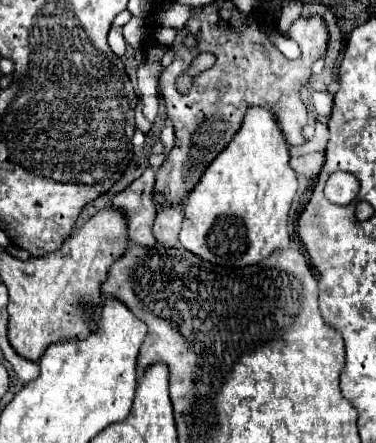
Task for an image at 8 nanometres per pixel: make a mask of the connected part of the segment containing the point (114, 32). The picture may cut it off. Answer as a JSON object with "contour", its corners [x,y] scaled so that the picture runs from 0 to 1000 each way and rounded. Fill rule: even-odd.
{"contour":[[[298,61],[298,65],[293,65],[293,74],[287,74],[287,102],[293,102],[293,111],[298,111],[314,129],[330,124],[330,115],[335,115],[335,93],[330,93],[324,70],[319,70],[314,61]]]}

